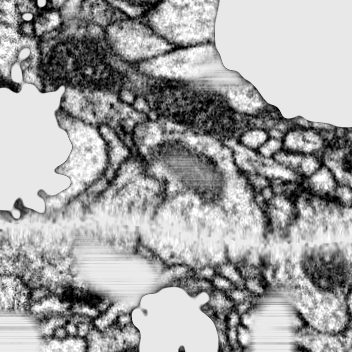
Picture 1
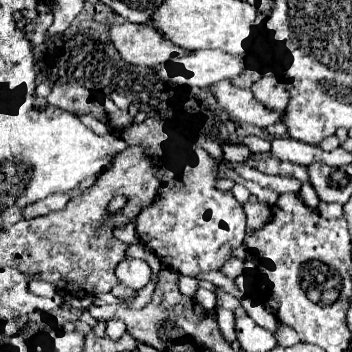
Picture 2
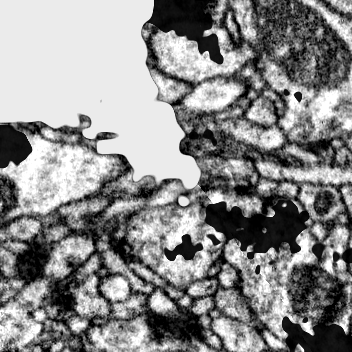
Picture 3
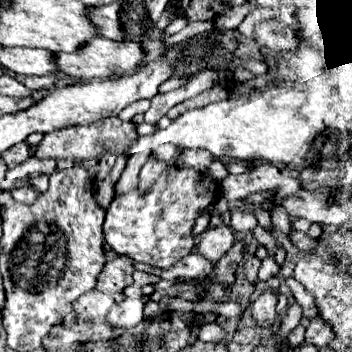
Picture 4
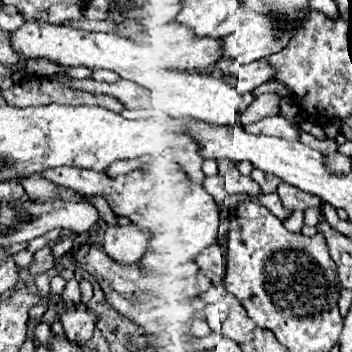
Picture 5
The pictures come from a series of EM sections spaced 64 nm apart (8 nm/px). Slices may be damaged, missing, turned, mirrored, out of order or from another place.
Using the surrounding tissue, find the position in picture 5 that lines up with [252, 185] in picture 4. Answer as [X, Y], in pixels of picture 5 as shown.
[73, 201]

